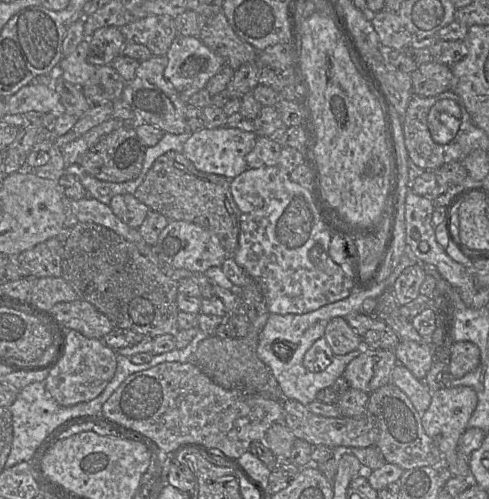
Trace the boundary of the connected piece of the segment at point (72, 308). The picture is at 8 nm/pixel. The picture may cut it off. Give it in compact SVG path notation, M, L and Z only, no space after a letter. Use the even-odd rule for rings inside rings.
M83 299L56 303L48 312L64 329L76 330L87 338L102 339L114 329L103 313Z

